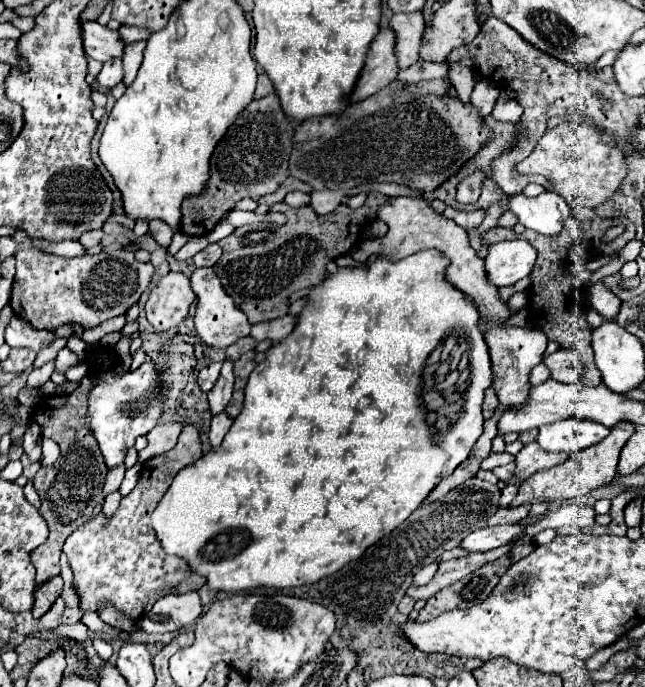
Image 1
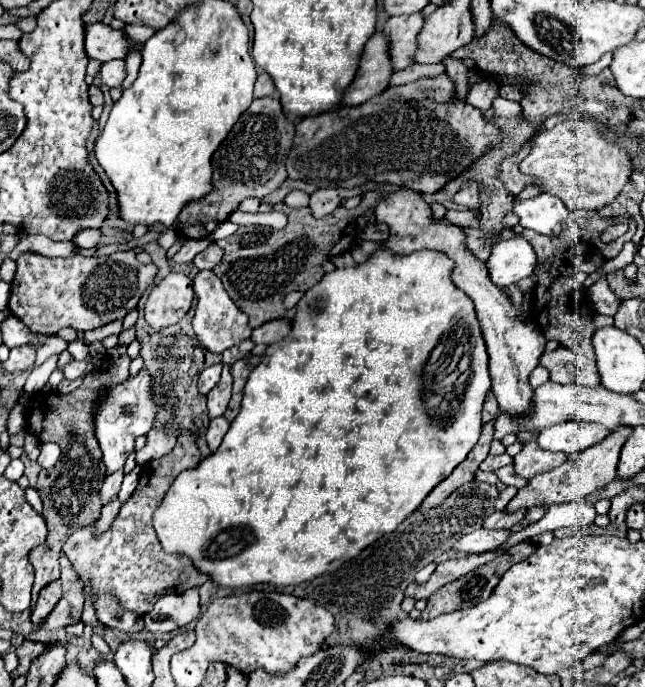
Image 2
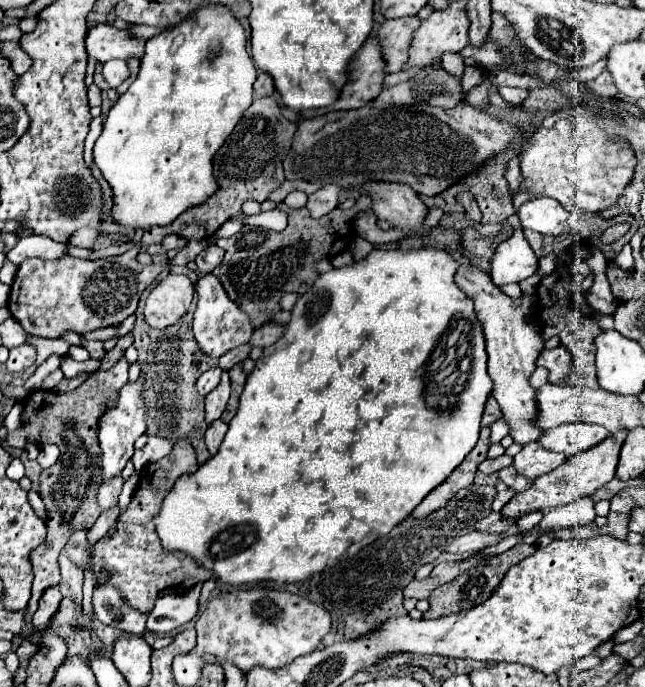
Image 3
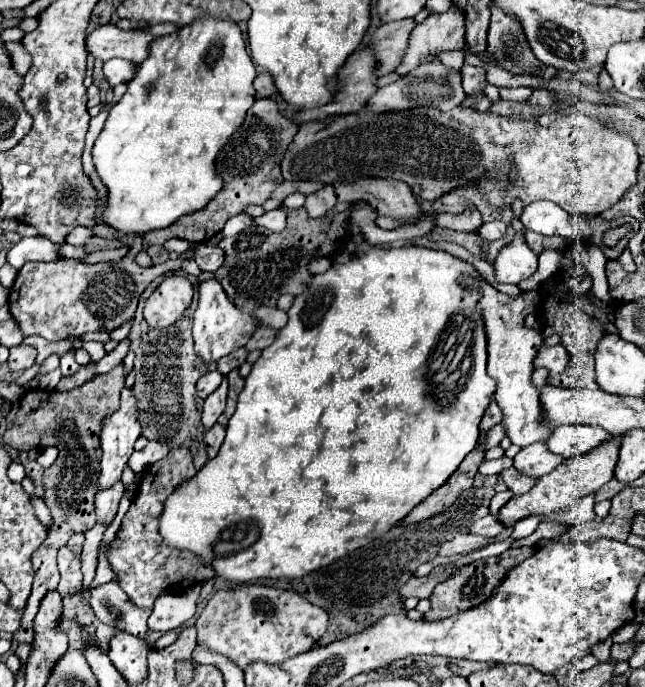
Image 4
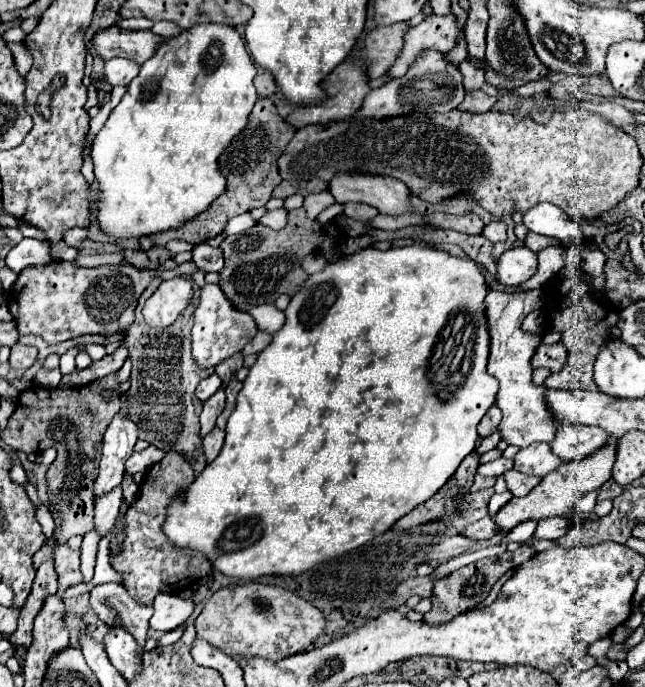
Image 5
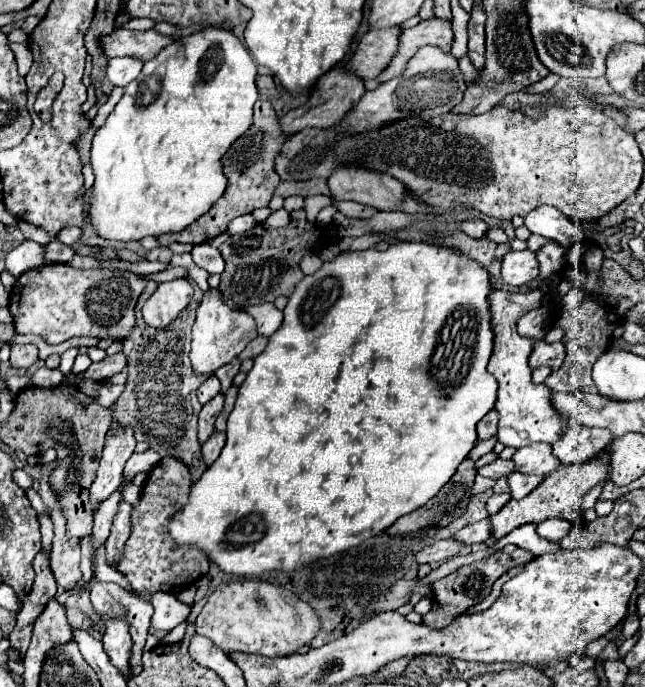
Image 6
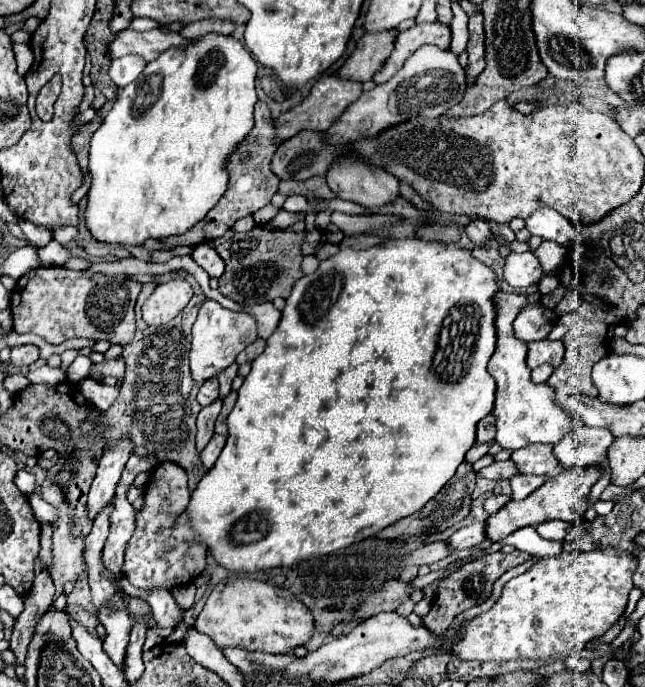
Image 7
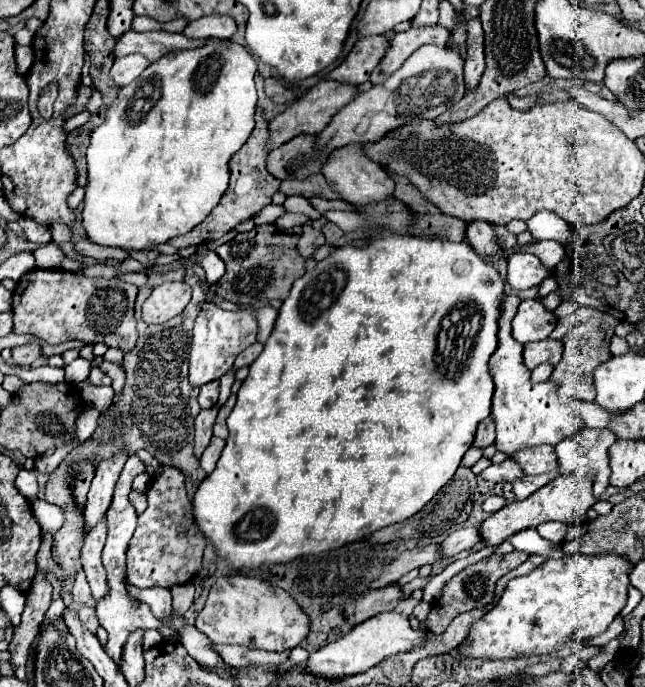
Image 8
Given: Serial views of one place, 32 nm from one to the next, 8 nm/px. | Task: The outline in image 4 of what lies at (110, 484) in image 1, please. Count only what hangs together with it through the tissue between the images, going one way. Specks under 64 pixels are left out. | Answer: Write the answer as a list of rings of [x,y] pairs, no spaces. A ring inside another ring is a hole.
[[[118,482],[118,486],[112,486],[112,490],[102,490],[100,494],[96,494],[96,522],[110,526],[118,512],[122,494],[124,494],[122,482]]]

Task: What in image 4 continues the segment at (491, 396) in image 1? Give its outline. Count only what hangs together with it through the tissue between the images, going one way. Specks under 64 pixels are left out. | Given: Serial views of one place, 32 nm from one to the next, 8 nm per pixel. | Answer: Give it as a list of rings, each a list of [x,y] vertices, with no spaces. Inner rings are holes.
[[[492,402],[492,406],[488,406],[482,422],[480,422],[480,432],[488,434],[492,426],[496,426],[502,420],[502,410],[496,406],[496,402]]]

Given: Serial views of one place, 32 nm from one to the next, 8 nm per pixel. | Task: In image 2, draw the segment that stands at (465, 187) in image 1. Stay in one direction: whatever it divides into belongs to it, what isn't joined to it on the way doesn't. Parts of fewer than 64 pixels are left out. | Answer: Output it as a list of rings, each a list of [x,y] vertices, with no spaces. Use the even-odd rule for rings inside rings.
[[[474,182],[466,184],[466,186],[454,196],[454,202],[460,202],[460,204],[466,206],[468,210],[472,210],[474,214],[480,212],[480,210],[478,210],[478,186],[476,186]],[[458,198],[460,198],[460,200],[458,200]]]

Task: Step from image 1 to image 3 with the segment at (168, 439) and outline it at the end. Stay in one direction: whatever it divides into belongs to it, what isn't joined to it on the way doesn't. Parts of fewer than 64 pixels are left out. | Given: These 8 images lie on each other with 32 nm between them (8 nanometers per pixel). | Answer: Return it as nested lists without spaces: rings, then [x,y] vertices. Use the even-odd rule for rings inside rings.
[[[160,436],[148,438],[148,444],[146,444],[142,450],[136,450],[136,452],[132,454],[134,470],[142,470],[146,464],[164,458],[170,450],[172,450],[172,440],[160,438]]]

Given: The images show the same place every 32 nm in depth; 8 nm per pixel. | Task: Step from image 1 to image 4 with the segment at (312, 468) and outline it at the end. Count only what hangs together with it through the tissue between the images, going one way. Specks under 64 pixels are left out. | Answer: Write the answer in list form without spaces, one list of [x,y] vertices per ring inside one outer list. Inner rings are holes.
[[[424,246],[390,250],[370,248],[364,254],[352,256],[346,264],[336,264],[326,272],[316,274],[308,288],[294,298],[288,310],[288,324],[254,362],[238,396],[236,414],[232,414],[226,426],[226,440],[218,456],[210,460],[192,480],[178,486],[168,498],[160,520],[160,534],[164,542],[168,546],[194,552],[210,564],[218,576],[236,584],[246,584],[268,576],[286,580],[302,578],[302,574],[332,564],[396,526],[414,506],[440,488],[454,474],[466,454],[474,450],[480,436],[478,424],[496,392],[496,382],[486,374],[486,330],[478,312],[482,292],[476,286],[468,286],[468,280],[478,278],[476,274],[478,270],[470,262]]]

